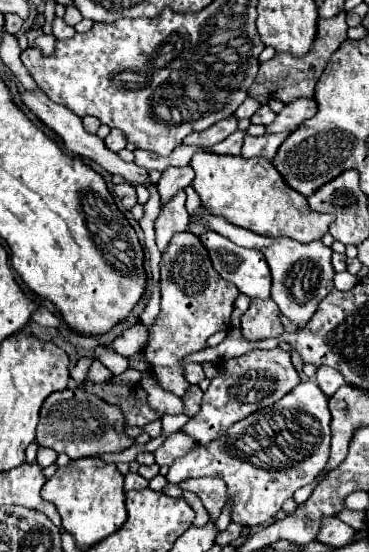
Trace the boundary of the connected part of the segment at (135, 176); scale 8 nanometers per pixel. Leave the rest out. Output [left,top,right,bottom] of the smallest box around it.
[21,89,153,187]

